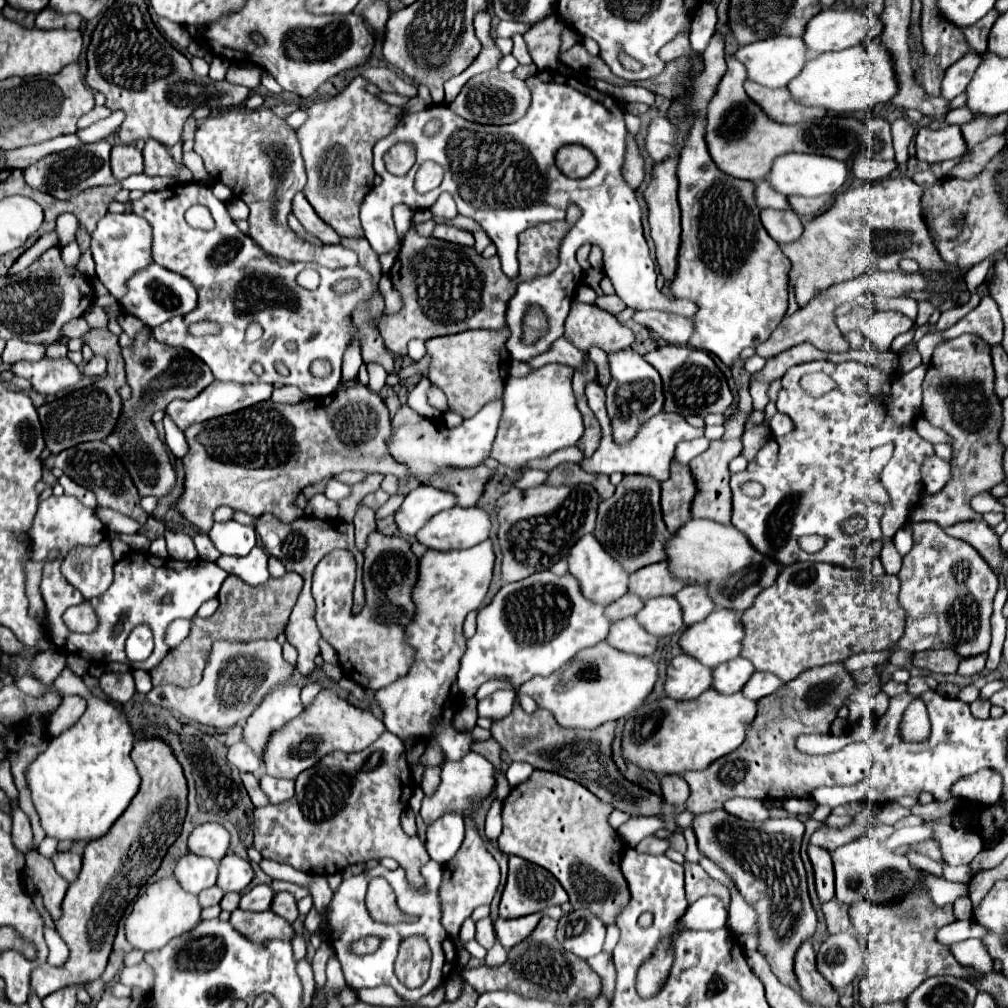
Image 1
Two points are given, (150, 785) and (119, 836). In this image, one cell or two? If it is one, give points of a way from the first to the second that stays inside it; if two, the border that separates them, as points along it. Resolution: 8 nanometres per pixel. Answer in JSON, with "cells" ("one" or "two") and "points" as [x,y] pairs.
{"cells":"one","points":[[141,816]]}

